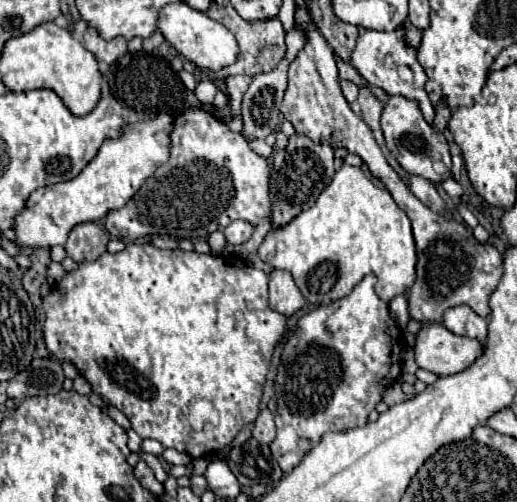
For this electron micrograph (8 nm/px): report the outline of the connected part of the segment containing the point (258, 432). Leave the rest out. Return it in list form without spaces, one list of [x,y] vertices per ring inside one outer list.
[[[263,409],[257,415],[255,427],[253,427],[253,437],[265,445],[275,439],[275,421],[273,421],[273,413],[269,409]]]

